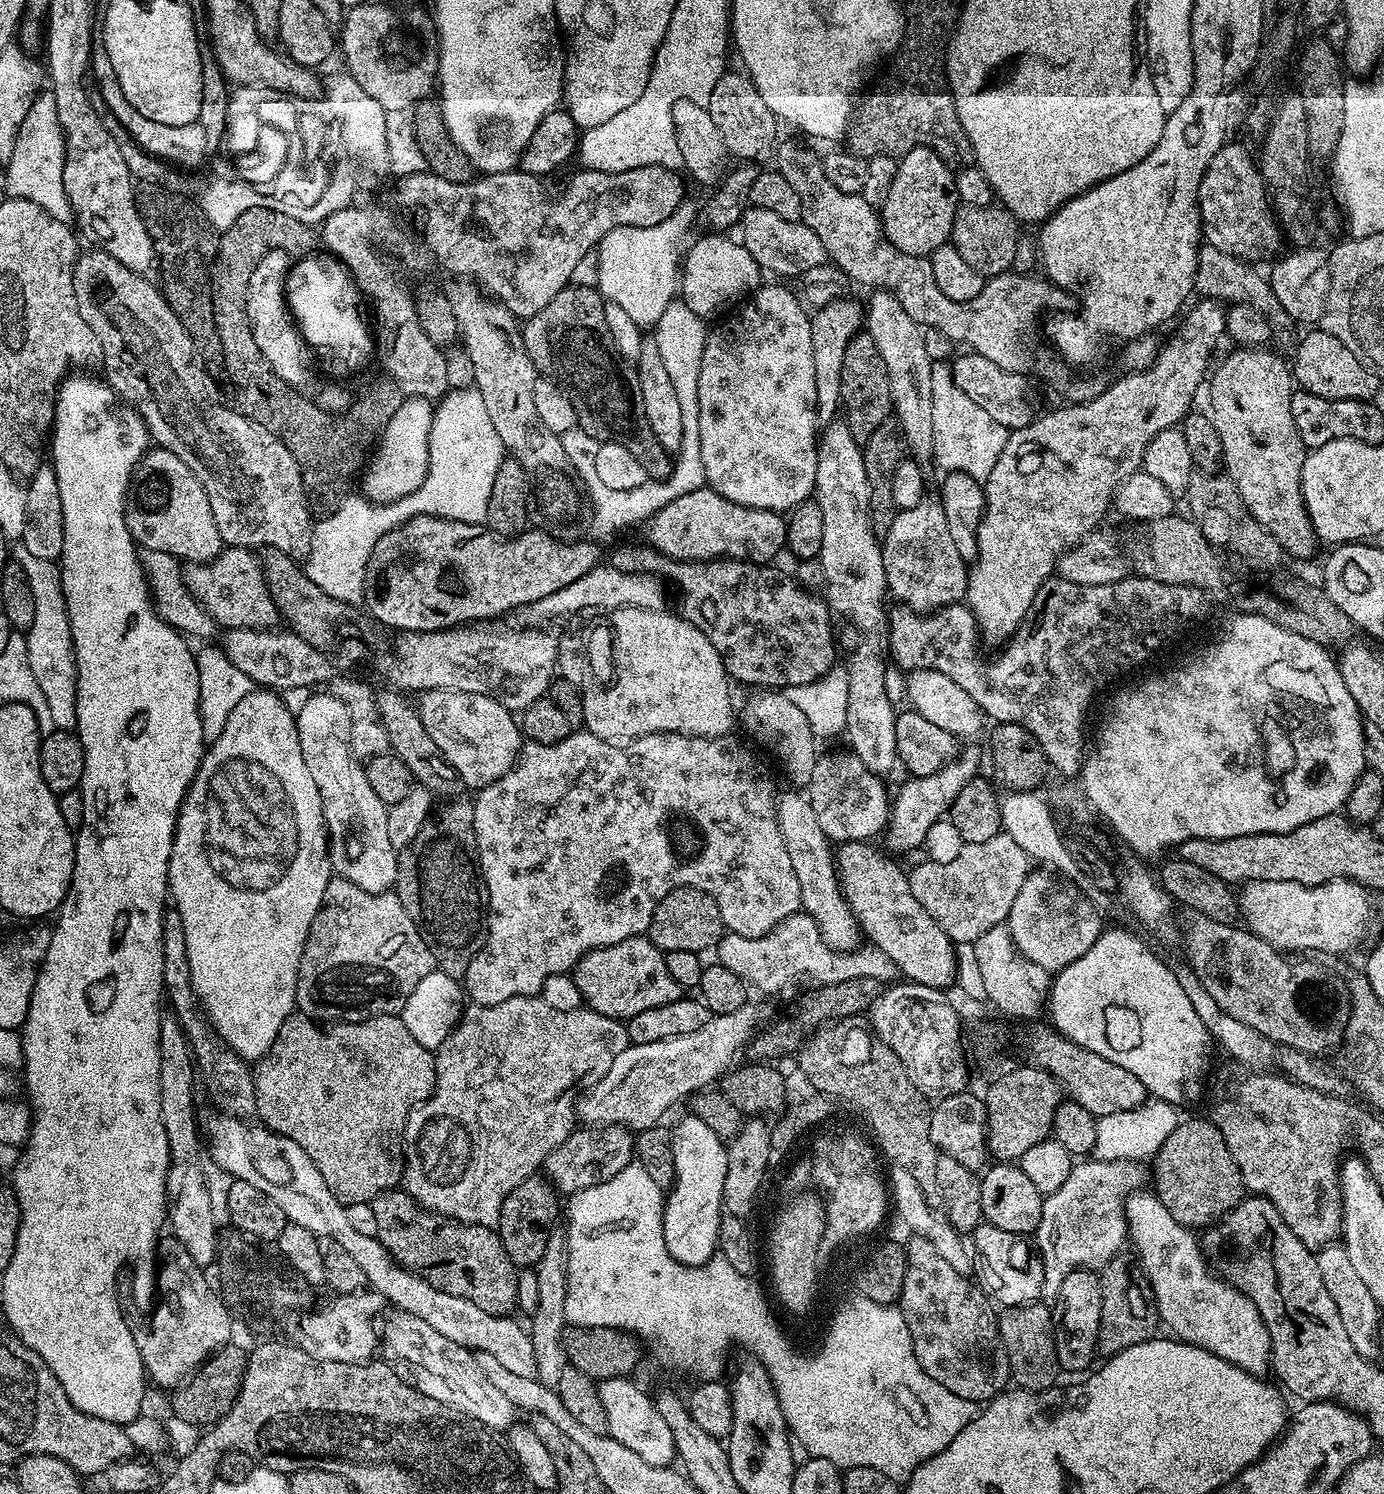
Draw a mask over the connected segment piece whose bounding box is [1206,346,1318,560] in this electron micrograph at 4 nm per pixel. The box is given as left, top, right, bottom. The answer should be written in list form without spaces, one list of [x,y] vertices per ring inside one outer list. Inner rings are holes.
[[[1243,346],[1237,347],[1236,352],[1232,352],[1220,365],[1213,367],[1210,372],[1210,379],[1206,384],[1206,392],[1208,388],[1208,404],[1210,409],[1210,415],[1212,418],[1212,425],[1214,430],[1218,430],[1218,438],[1222,442],[1222,468],[1226,473],[1229,480],[1234,482],[1236,487],[1236,493],[1242,498],[1242,502],[1246,506],[1246,510],[1250,510],[1250,514],[1257,520],[1280,543],[1281,549],[1285,553],[1288,552],[1296,560],[1304,560],[1307,556],[1312,556],[1316,552],[1318,547],[1318,541],[1316,539],[1316,531],[1314,526],[1310,522],[1308,517],[1308,511],[1304,505],[1304,495],[1300,489],[1300,468],[1304,464],[1304,457],[1306,455],[1306,449],[1302,438],[1298,434],[1298,426],[1294,426],[1294,414],[1290,410],[1290,402],[1292,401],[1292,393],[1294,391],[1294,377],[1292,369],[1280,356],[1275,356],[1272,352],[1267,352],[1267,347],[1261,346],[1258,348],[1245,348]]]

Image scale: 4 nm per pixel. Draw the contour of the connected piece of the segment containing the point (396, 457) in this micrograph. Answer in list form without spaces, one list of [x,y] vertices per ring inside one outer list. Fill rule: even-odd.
[[[423,398],[401,399],[398,410],[394,410],[394,418],[386,422],[384,433],[380,435],[363,469],[363,495],[376,504],[389,504],[422,486],[428,473],[428,443],[433,417],[433,401]]]

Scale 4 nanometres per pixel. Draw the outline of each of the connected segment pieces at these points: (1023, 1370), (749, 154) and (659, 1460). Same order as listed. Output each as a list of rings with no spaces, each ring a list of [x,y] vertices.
[[[1042,1302],[1007,1305],[999,1311],[998,1322],[1013,1385],[1028,1392],[1048,1391],[1060,1375],[1056,1343],[1053,1342],[1051,1309]]]
[[[725,71],[718,86],[714,86],[706,98],[706,107],[710,118],[714,118],[718,131],[722,133],[722,142],[726,142],[729,157],[737,156],[737,161],[752,162],[758,158],[755,156],[762,155],[768,147],[769,151],[777,143],[778,121],[770,106],[762,102],[762,94],[758,94],[751,76],[740,72]]]
[[[619,1376],[618,1378],[606,1378],[596,1385],[598,1398],[602,1398],[602,1406],[606,1409],[608,1435],[614,1437],[618,1442],[622,1442],[622,1446],[634,1450],[634,1454],[638,1454],[638,1458],[643,1458],[645,1462],[650,1462],[650,1466],[669,1467],[676,1460],[674,1434],[670,1430],[670,1426],[666,1426],[666,1418],[662,1418],[662,1414],[658,1414],[655,1399],[651,1395],[647,1396],[634,1381],[635,1379]]]

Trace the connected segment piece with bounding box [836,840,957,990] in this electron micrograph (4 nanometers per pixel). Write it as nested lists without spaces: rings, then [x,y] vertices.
[[[850,840],[839,845],[836,852],[836,866],[840,873],[840,882],[846,902],[860,924],[861,933],[870,939],[871,947],[882,950],[890,962],[896,964],[896,971],[905,981],[941,990],[950,989],[956,982],[956,950],[957,945],[930,918],[926,906],[914,898],[906,879],[905,869],[900,869],[887,851],[879,852],[875,843],[862,840]]]

